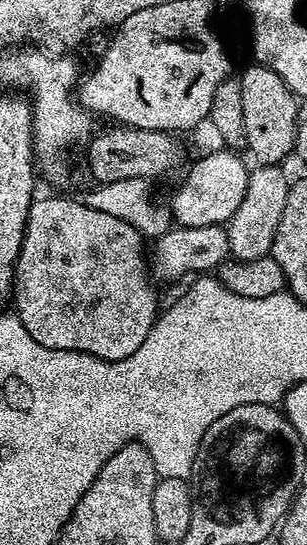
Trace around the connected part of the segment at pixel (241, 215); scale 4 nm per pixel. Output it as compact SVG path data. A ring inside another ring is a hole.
M262 164L252 168L248 174L244 197L226 226L231 255L240 262L259 259L271 250L291 184L281 170L277 165Z

